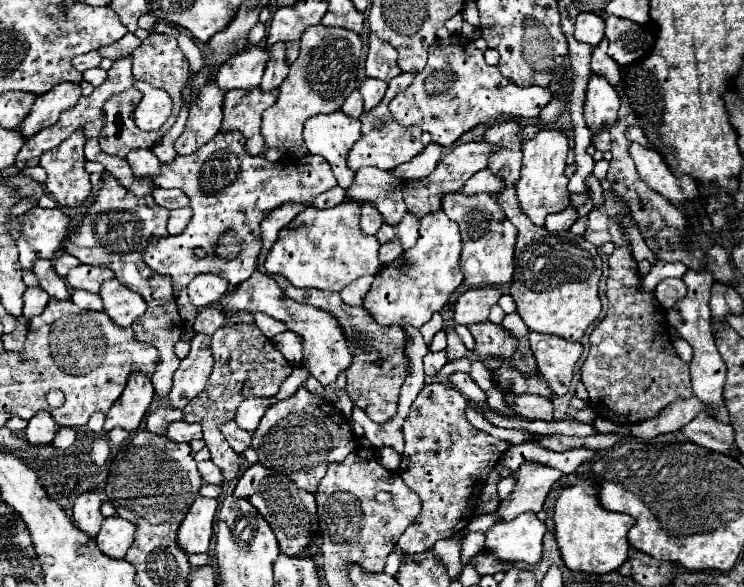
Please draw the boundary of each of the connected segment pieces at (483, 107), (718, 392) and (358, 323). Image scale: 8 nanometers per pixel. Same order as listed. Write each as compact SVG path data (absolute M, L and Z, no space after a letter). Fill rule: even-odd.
M452 34L446 40L438 40L428 50L426 70L414 82L398 94L390 102L390 114L404 126L420 126L424 132L430 132L434 142L440 146L452 146L462 134L470 132L478 124L492 124L498 120L522 120L536 118L540 110L552 100L552 92L548 88L520 88L508 82L498 66L490 66L484 60L484 52L480 52L470 38ZM432 72L454 74L452 88L438 96L426 94L424 80Z
M688 270L682 276L688 292L682 300L678 300L668 312L666 318L670 322L670 326L674 326L678 330L678 334L692 346L694 350L694 358L690 362L690 376L692 376L692 388L694 388L694 396L698 396L708 408L718 408L724 404L722 400L722 388L724 388L724 380L726 380L726 366L724 360L720 358L716 344L714 344L714 334L712 334L712 318L710 318L710 288L714 284L714 276L708 270Z
M272 274L272 278L288 294L288 298L292 298L300 304L310 304L314 308L320 308L324 312L334 314L334 318L344 328L342 332L348 336L348 344L352 346L352 350L350 350L352 364L346 370L346 376L348 376L346 390L352 398L354 406L362 408L372 422L384 424L384 422L392 420L396 416L396 410L398 410L400 386L404 384L404 378L408 374L408 360L404 356L404 330L400 330L400 326L374 324L368 310L364 310L362 306L344 304L338 292L324 292L324 290L316 290L316 288L296 288L280 274ZM376 364L380 364L380 372L376 368L372 368Z

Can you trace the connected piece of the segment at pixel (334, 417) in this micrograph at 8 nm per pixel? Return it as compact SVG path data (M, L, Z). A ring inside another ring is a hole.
M300 386L294 396L272 404L272 408L262 416L258 430L252 434L252 448L258 454L258 462L288 474L296 486L308 492L318 490L330 462L344 460L352 450L356 450L356 446L350 422L334 408L334 404L308 392L304 386Z

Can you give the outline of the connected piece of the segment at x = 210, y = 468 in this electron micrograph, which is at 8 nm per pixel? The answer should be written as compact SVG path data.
M212 460L198 462L198 472L202 474L202 480L208 484L222 484L222 474L220 474L220 470L216 470Z

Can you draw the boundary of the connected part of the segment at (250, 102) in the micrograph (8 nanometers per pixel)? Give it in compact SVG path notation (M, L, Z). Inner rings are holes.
M258 86L252 90L228 90L224 100L224 120L222 132L238 130L246 138L248 154L256 156L266 150L264 136L260 132L262 112L276 102L278 90L262 92Z

